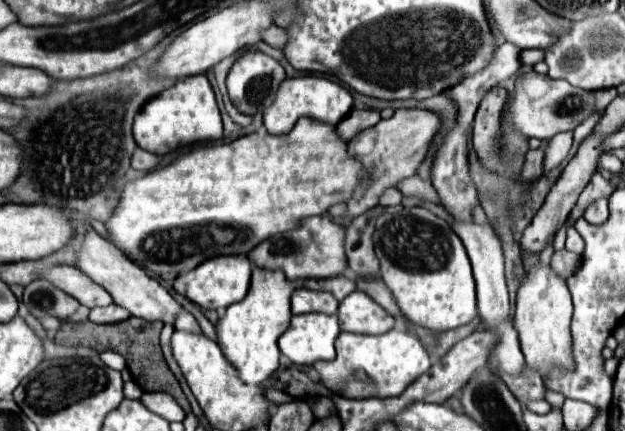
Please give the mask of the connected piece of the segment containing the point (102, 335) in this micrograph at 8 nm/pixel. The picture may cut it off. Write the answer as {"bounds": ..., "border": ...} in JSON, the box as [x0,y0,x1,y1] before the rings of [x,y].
{"bounds":[56,317,190,413],"border":[[[130,317],[126,321],[120,323],[110,323],[110,325],[96,325],[92,321],[82,321],[82,323],[70,323],[70,321],[62,321],[62,327],[56,335],[56,339],[64,345],[84,345],[84,347],[92,347],[96,351],[116,351],[122,357],[126,357],[128,369],[134,377],[134,381],[144,389],[144,391],[166,391],[170,395],[174,395],[174,399],[180,403],[180,407],[188,413],[190,403],[186,401],[174,373],[170,371],[170,367],[166,365],[164,357],[162,357],[162,349],[160,349],[160,331],[162,331],[162,321],[146,321],[140,317]]]}

